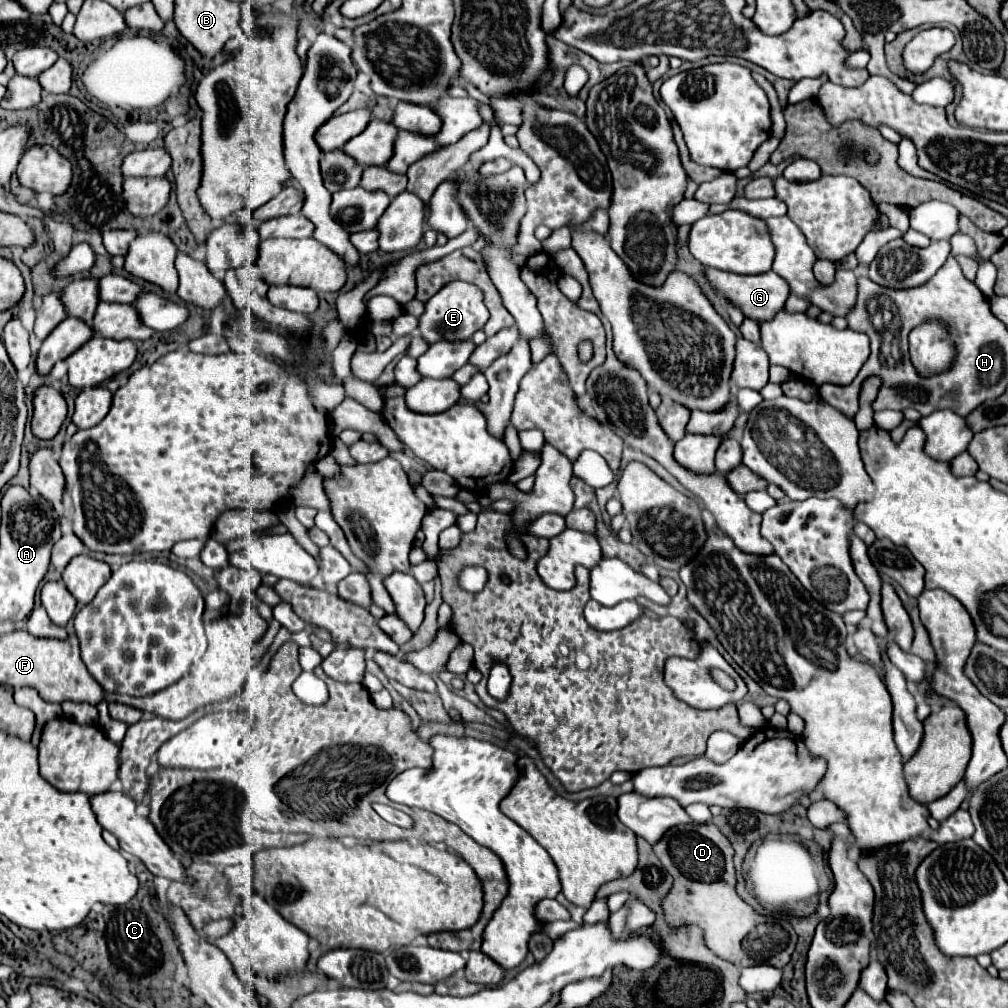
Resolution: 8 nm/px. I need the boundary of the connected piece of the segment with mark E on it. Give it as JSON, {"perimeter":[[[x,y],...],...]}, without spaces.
{"perimeter":[[[450,282],[424,304],[424,314],[418,320],[418,330],[428,344],[440,340],[460,342],[470,340],[470,336],[476,330],[482,330],[486,320],[488,320],[488,308],[482,302],[482,292],[468,282]]]}

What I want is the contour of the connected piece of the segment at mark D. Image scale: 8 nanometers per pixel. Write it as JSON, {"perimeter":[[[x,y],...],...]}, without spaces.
{"perimeter":[[[694,824],[670,828],[656,844],[654,852],[664,870],[674,878],[670,894],[662,902],[664,920],[672,930],[694,924],[702,928],[706,946],[722,960],[730,960],[738,968],[750,966],[752,960],[742,950],[746,934],[764,922],[734,890],[736,874],[732,864],[732,846],[714,824]]]}

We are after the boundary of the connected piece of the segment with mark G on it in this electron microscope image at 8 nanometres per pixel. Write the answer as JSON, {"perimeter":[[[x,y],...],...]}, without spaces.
{"perimeter":[[[704,268],[704,276],[706,280],[712,284],[712,288],[716,290],[716,294],[732,304],[736,304],[742,314],[754,322],[766,322],[770,318],[774,318],[774,314],[778,310],[782,310],[790,290],[788,284],[774,272],[766,272],[766,274],[756,274],[756,276],[742,276],[742,274],[732,274],[732,272],[722,272],[716,268]]]}

